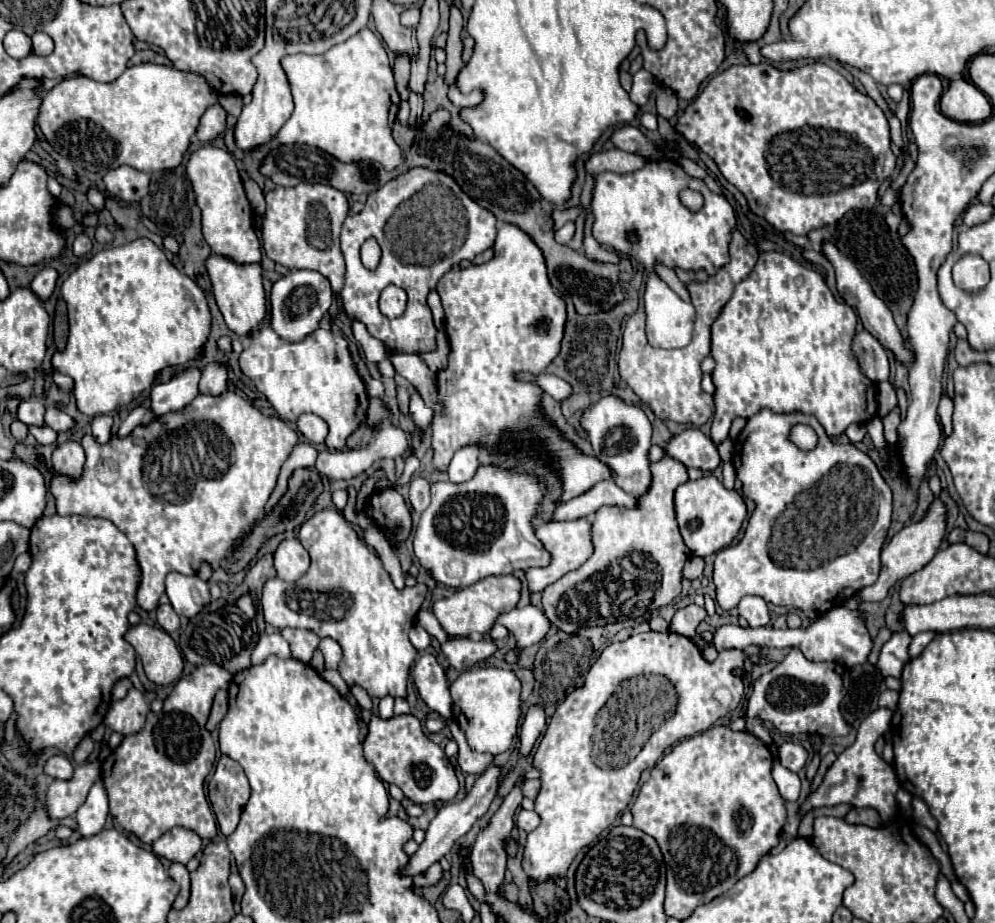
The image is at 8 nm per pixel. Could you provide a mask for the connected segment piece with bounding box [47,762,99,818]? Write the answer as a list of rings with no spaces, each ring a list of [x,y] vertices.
[[[99,762],[77,766],[71,780],[53,780],[47,790],[47,810],[51,818],[73,816],[85,802],[89,788],[99,778]]]

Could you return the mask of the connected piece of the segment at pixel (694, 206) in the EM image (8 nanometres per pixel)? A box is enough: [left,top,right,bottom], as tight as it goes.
[681,190,703,210]

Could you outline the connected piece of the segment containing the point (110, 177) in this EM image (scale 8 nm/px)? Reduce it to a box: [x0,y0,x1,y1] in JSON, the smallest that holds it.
[103,166,149,202]

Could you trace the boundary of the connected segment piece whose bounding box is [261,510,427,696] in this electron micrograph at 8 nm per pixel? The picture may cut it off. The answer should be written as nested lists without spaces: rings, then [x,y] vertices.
[[[323,510],[313,514],[299,530],[299,540],[311,556],[309,572],[297,580],[297,586],[285,586],[283,580],[267,580],[263,588],[263,614],[269,624],[275,628],[301,628],[311,630],[319,638],[333,638],[343,648],[343,660],[339,662],[339,674],[349,686],[361,686],[369,696],[405,696],[409,668],[417,656],[417,650],[407,638],[407,632],[413,626],[415,614],[425,598],[427,586],[417,584],[413,588],[405,588],[399,592],[389,574],[383,570],[381,560],[371,554],[359,534],[345,522],[345,518],[337,510]]]

